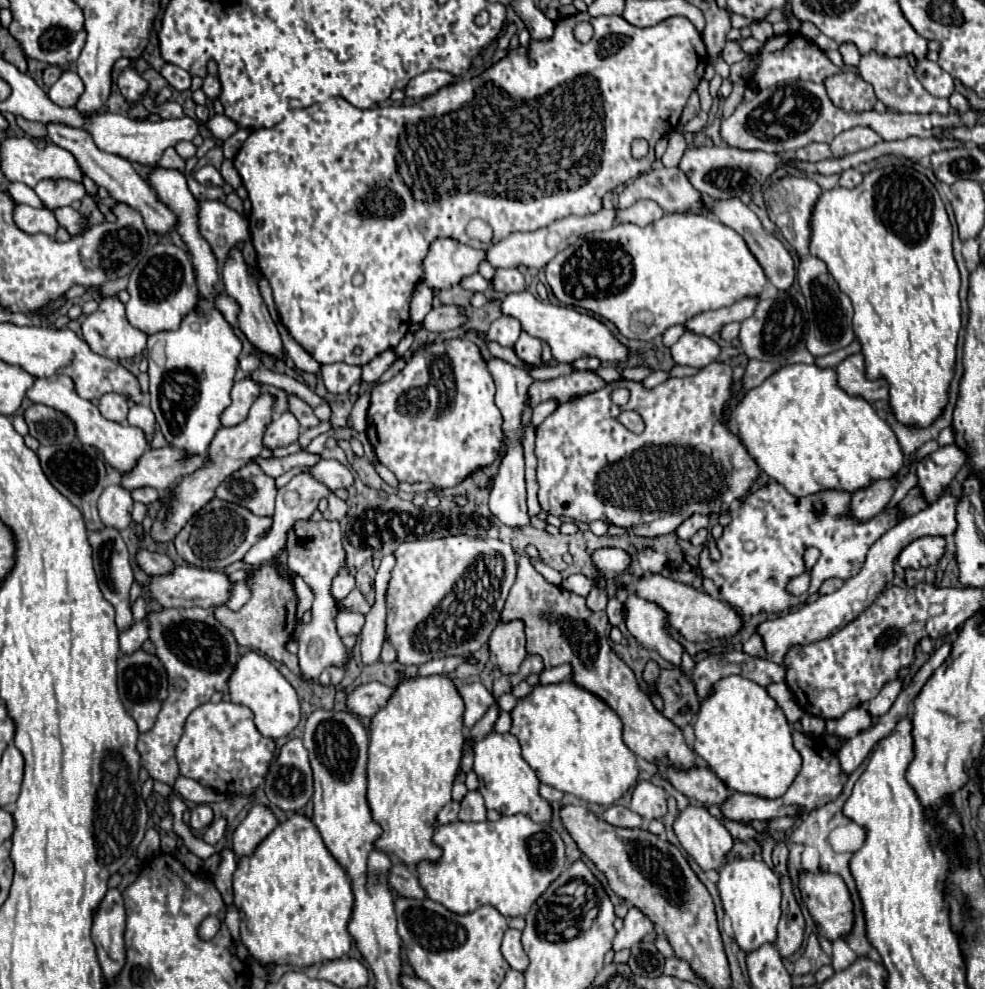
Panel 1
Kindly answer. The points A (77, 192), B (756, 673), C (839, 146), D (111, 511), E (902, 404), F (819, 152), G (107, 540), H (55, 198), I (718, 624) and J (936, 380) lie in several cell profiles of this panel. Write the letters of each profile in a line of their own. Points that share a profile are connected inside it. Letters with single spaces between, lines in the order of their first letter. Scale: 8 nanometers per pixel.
A H
B
C
D
E J
F
G
I

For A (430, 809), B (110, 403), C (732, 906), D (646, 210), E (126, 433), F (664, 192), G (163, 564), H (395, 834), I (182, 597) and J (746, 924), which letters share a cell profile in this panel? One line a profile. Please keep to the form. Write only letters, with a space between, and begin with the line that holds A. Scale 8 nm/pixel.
A H
B
C J
D
E
F
G
I

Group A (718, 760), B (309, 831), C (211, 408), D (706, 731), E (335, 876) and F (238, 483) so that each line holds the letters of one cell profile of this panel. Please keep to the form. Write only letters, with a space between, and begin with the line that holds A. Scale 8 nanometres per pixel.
A D
B E
C
F

